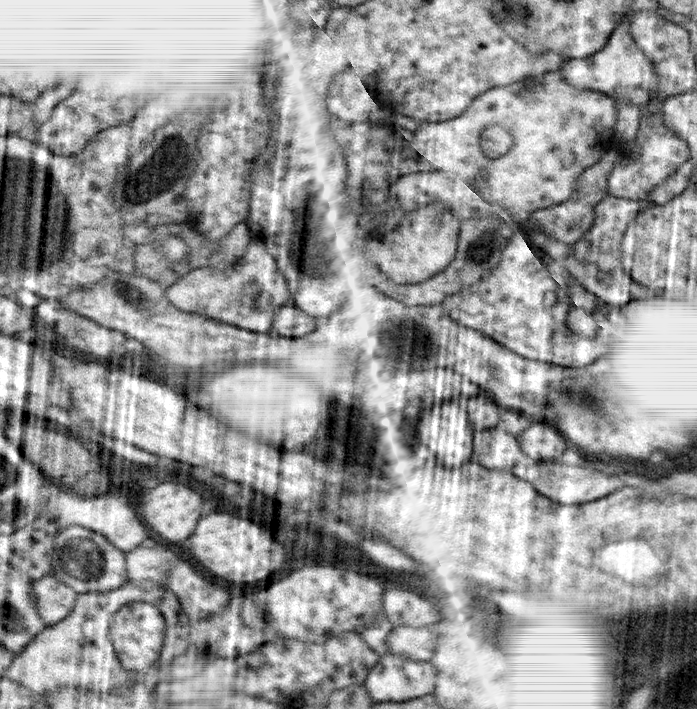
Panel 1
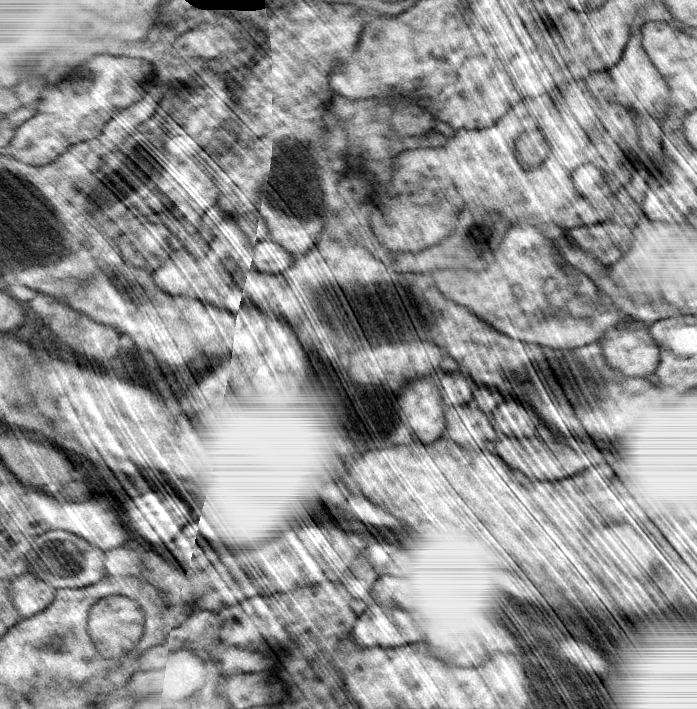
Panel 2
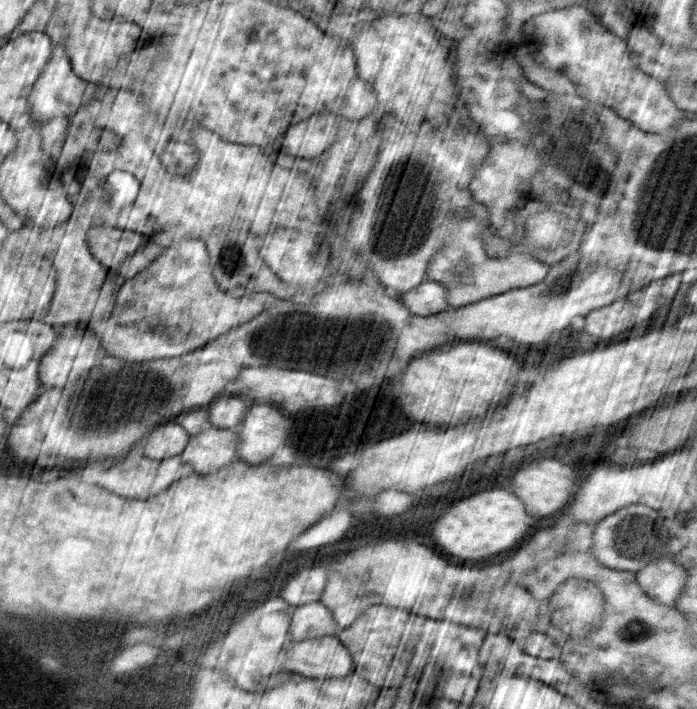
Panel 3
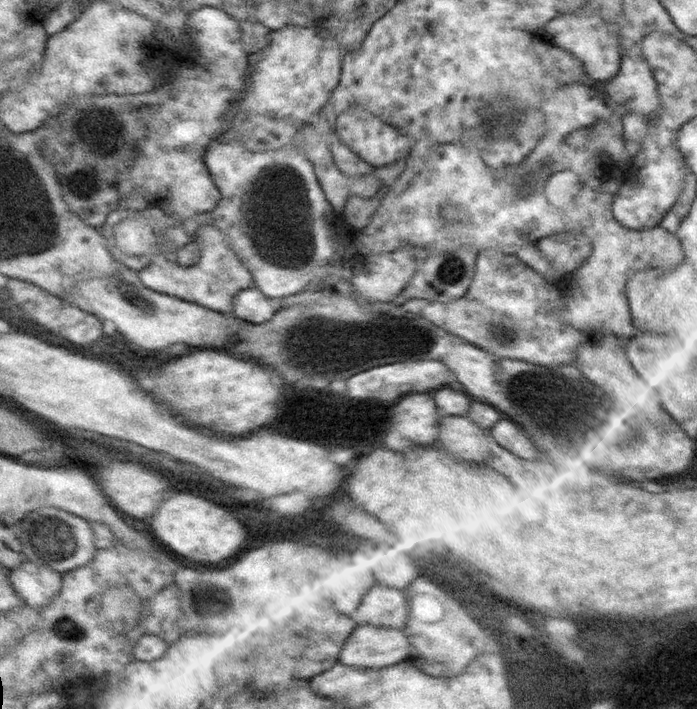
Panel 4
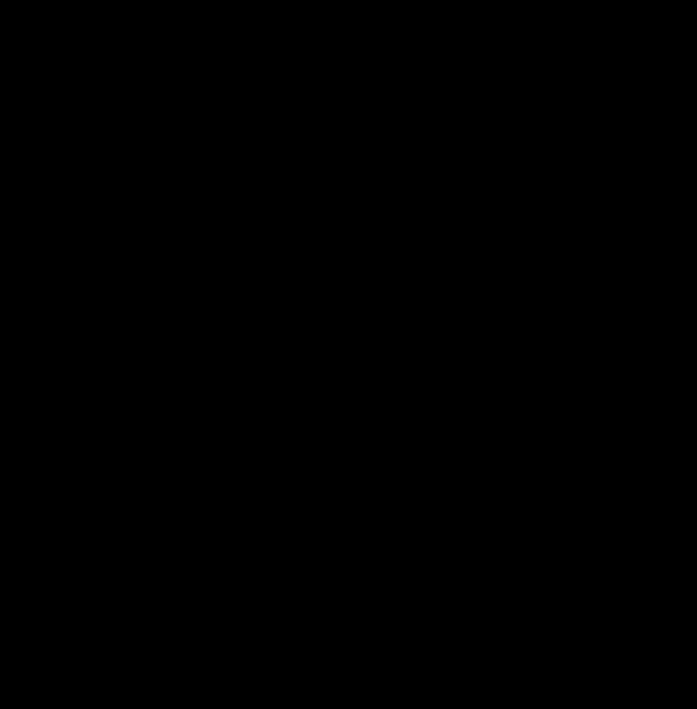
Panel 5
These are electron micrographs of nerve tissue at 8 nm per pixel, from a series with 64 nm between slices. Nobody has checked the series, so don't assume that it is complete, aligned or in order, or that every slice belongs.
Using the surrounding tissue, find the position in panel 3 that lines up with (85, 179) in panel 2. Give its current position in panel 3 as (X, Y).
(606, 150)

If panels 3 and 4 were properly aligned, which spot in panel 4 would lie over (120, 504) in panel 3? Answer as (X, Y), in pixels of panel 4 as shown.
(578, 503)

